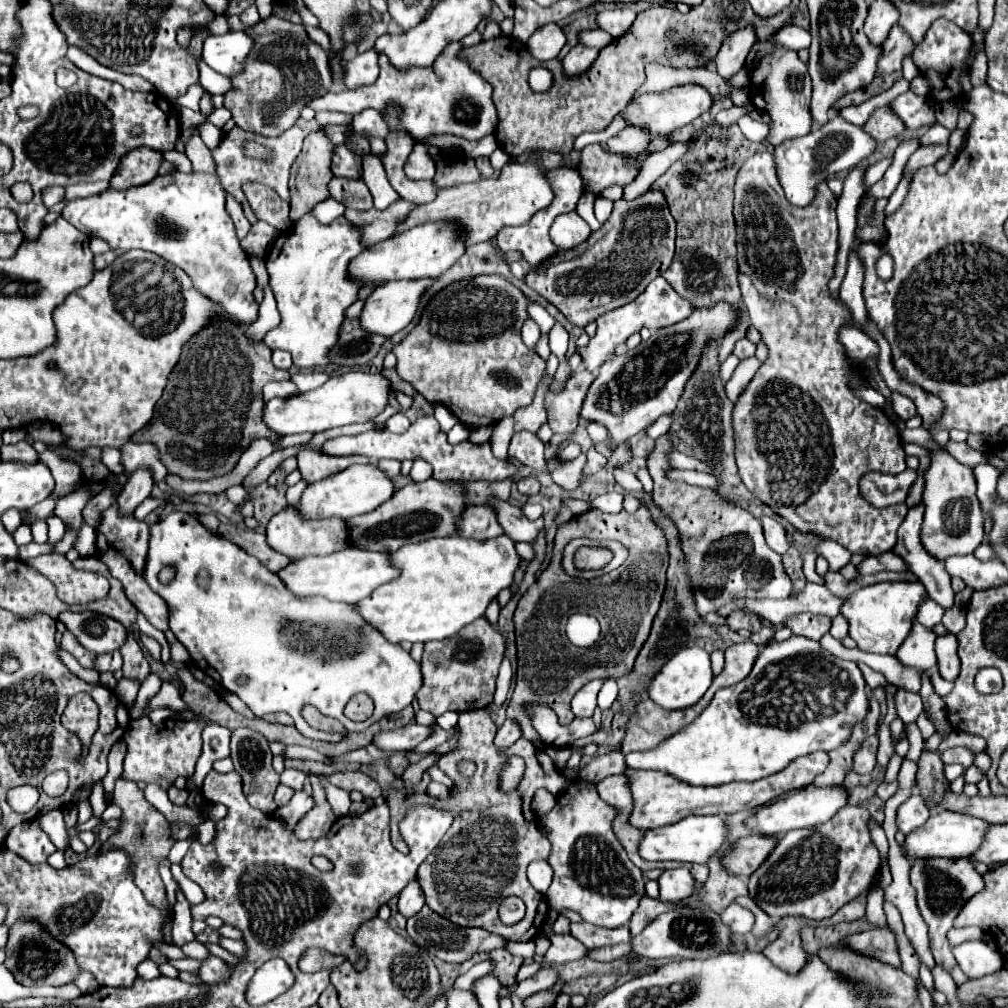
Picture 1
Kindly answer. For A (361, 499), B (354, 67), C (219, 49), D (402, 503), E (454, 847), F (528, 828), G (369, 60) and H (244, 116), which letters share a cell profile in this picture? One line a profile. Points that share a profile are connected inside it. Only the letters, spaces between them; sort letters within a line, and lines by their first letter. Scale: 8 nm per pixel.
A
B G
C
D
E F
H

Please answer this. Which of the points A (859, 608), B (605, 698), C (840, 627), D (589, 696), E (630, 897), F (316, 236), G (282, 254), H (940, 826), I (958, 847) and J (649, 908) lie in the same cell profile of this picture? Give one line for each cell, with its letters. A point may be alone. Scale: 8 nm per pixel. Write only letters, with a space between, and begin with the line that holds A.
A
B
C
D
E
F G
H I
J

